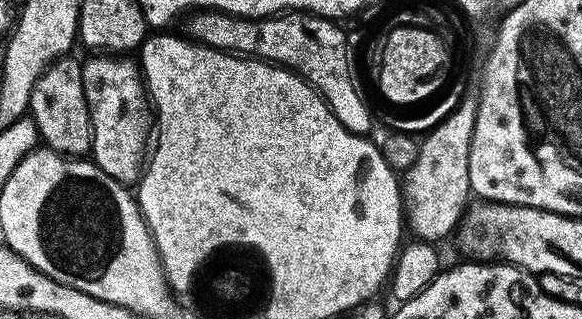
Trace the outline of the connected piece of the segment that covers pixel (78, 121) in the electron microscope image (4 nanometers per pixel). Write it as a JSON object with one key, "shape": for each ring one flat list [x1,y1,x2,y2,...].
{"shape":[[58,51,51,54,42,66,37,68,38,72,32,79,32,83,28,87,28,115,32,119,33,125,36,127,37,131,40,132,39,140,43,144,54,147,59,151,59,153,70,153,73,155,80,155,87,150,88,147,88,104,85,103,86,99,86,69,85,62,81,61,79,57,76,56,75,52,72,51]]}

